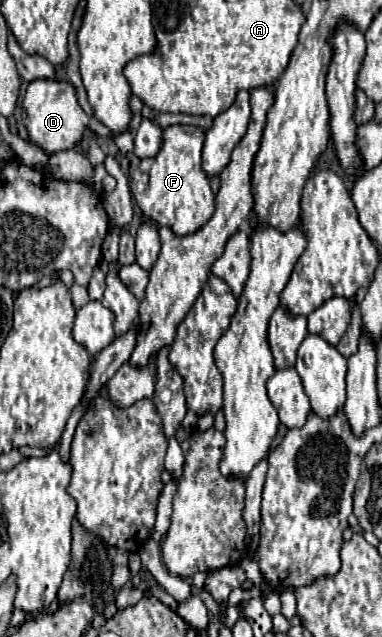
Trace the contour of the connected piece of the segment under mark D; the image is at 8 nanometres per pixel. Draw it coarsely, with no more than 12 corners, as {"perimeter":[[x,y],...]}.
{"perimeter":[[35,80],[23,98],[29,140],[47,156],[73,150],[87,126],[75,88]]}

